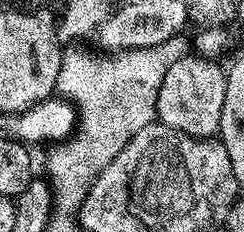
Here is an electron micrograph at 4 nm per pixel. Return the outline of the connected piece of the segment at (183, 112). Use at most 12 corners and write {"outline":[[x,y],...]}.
{"outline":[[213,60],[167,68],[156,121],[212,139],[225,74]]}

